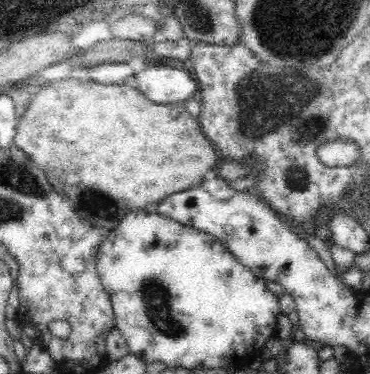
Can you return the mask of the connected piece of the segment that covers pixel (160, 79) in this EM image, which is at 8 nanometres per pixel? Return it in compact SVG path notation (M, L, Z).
M151 60L145 71L135 75L137 89L156 105L189 101L198 96L198 85L190 72Z

